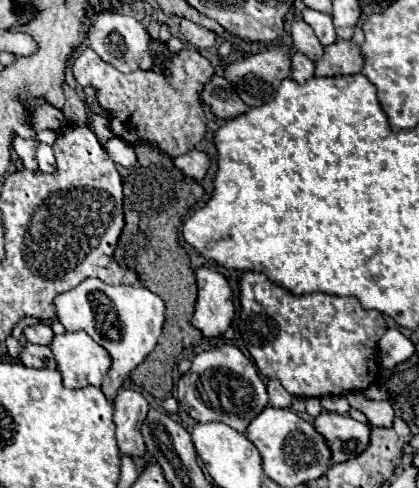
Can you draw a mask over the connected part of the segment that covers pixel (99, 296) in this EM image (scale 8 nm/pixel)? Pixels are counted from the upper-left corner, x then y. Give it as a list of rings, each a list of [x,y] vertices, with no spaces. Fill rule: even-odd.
[[[86,278],[76,288],[54,298],[56,316],[68,332],[84,330],[112,356],[112,366],[100,390],[108,400],[128,374],[152,352],[164,324],[164,302],[144,286],[110,286],[98,278]]]

